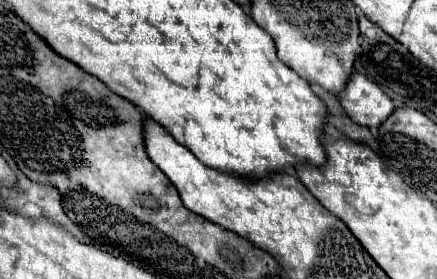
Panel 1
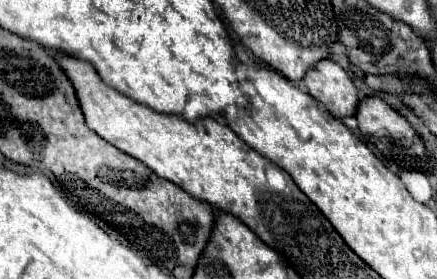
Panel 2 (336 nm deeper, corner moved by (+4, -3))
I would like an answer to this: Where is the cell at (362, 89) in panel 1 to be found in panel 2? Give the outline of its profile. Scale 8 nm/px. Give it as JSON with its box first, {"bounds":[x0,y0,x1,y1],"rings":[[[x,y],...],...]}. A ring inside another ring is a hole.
{"bounds":[303,60,357,118],"rings":[[[319,60],[303,78],[307,92],[335,118],[353,116],[357,108],[357,88],[347,72],[333,60]]]}

